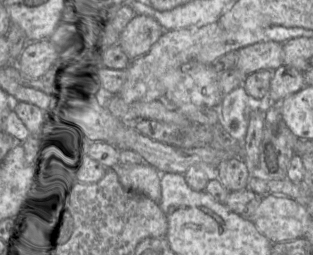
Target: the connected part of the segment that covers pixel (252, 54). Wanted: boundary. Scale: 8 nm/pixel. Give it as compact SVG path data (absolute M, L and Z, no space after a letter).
M259 42L238 50L236 68L246 75L260 70L276 70L284 65L283 44Z

